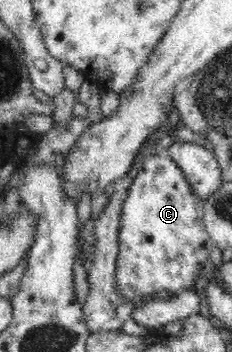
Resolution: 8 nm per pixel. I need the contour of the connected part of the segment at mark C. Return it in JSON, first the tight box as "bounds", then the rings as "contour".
{"bounds":[115,153,215,309],"contour":[[[158,153],[144,158],[120,211],[119,254],[115,270],[119,295],[133,303],[136,309],[154,301],[155,294],[160,292],[192,290],[215,242],[203,223],[204,201],[188,185],[173,157]]]}

